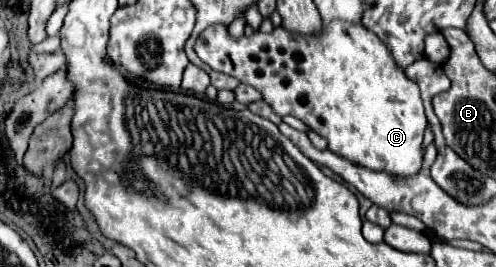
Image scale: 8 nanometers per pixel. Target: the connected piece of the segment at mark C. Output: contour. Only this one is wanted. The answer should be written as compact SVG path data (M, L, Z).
M331 20L315 34L291 32L285 26L275 26L269 34L253 32L251 36L233 38L223 24L205 28L195 40L197 56L217 72L225 72L243 84L261 92L263 100L279 114L293 114L311 130L323 136L329 150L349 158L371 170L385 170L395 176L411 176L421 172L421 142L427 128L419 86L411 82L403 68L391 56L389 46L363 24Z

